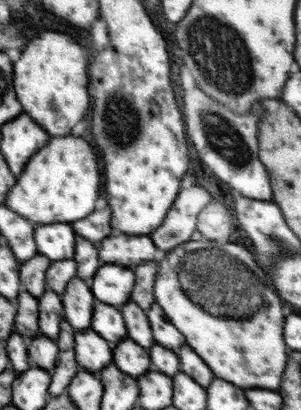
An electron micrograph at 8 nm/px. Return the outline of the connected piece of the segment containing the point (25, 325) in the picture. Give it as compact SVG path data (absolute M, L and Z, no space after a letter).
M24 289L16 303L18 305L17 332L23 333L28 341L43 336L44 332L40 323L40 299Z

